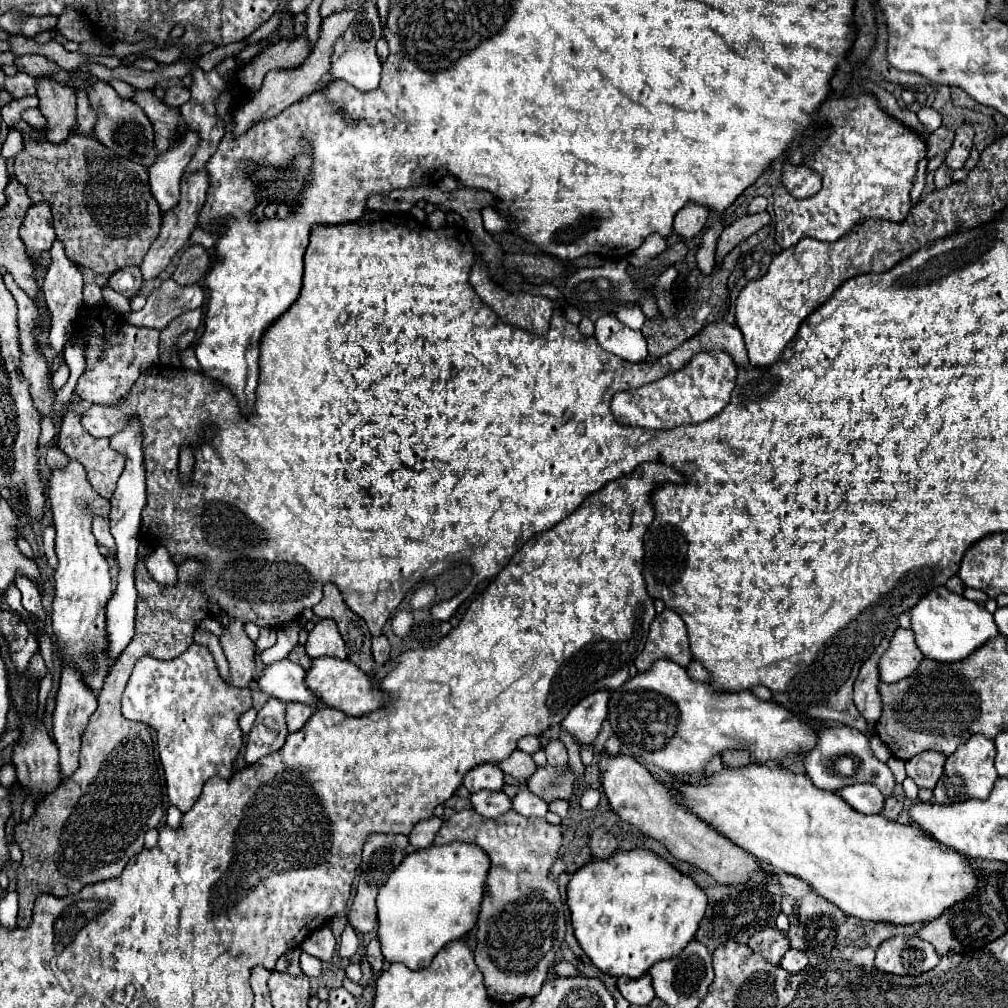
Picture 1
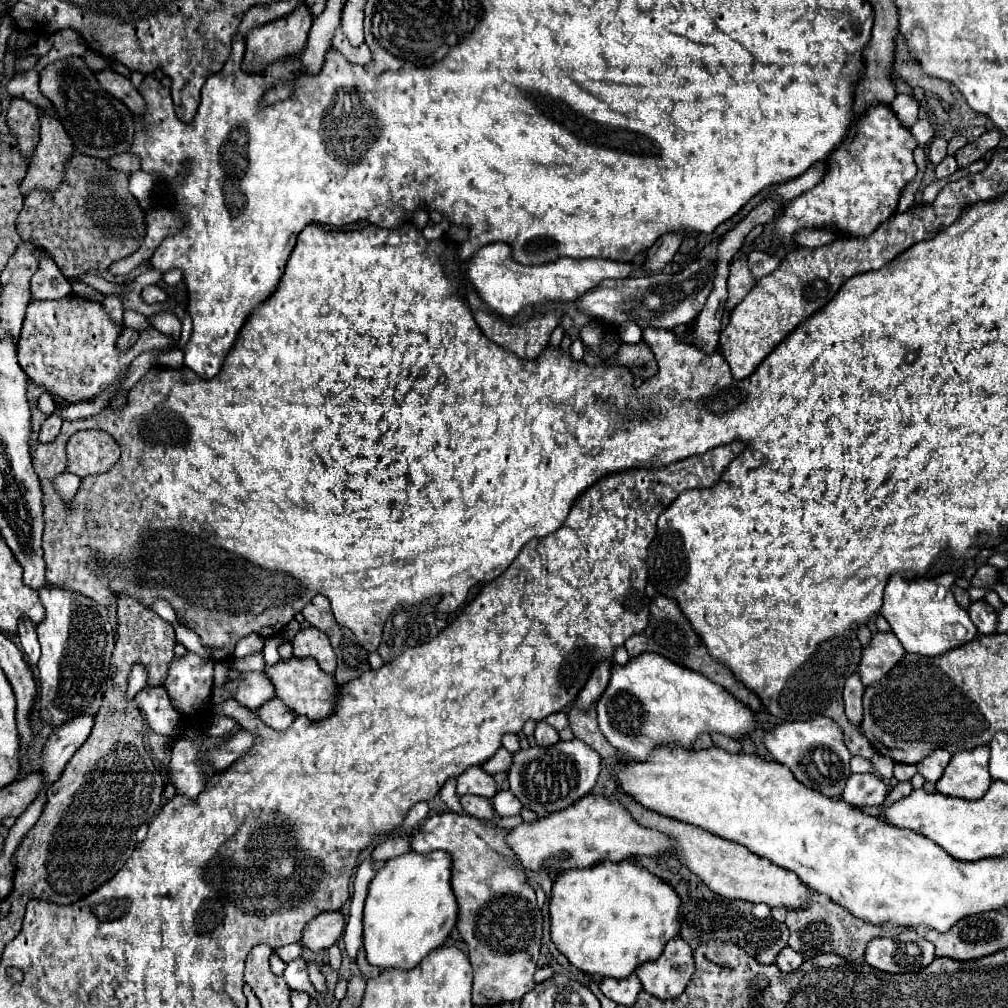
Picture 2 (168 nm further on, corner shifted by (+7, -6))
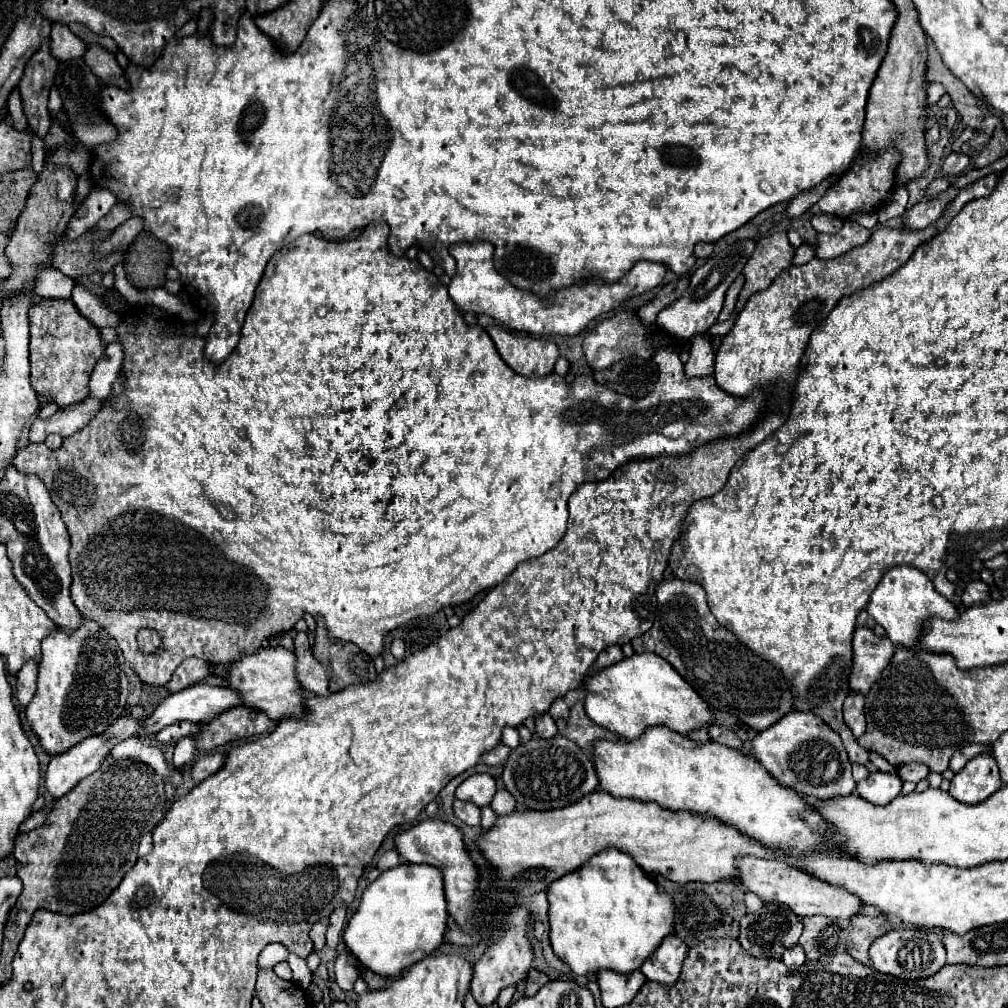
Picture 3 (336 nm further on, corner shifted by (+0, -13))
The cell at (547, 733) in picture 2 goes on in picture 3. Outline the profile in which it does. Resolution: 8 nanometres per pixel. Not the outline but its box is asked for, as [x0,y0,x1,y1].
[534,713,558,739]

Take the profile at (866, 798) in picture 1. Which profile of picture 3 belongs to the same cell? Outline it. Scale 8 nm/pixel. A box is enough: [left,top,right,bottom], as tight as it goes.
[856,773,902,805]

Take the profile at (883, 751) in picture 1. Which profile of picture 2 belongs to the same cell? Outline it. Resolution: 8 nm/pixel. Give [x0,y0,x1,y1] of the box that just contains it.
[851,756,873,774]

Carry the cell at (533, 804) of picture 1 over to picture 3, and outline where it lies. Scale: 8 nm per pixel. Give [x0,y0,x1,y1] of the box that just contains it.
[490,789,516,815]

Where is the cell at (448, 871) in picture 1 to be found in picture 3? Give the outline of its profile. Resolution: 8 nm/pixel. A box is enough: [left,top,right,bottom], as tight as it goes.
[342,865,446,977]

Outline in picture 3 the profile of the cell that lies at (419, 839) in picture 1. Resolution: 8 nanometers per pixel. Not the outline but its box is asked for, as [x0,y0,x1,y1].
[376,849,400,871]

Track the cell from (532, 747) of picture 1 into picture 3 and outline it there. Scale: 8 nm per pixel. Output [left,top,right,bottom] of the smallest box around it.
[502,727,520,749]

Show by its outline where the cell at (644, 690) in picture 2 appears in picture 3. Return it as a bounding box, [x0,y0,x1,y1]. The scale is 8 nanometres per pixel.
[582,653,712,741]

